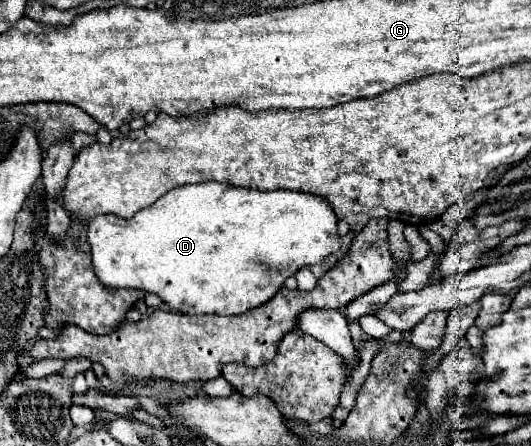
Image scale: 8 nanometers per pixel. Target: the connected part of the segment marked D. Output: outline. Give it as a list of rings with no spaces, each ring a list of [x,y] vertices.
[[[202,182],[202,184],[190,184],[190,186],[180,186],[164,196],[158,198],[152,206],[140,210],[134,218],[124,220],[112,214],[102,214],[90,220],[88,224],[88,244],[92,248],[92,264],[94,272],[100,278],[100,282],[108,288],[138,288],[144,292],[158,294],[172,310],[182,312],[182,314],[242,314],[254,306],[264,304],[270,300],[280,286],[284,284],[286,278],[294,276],[300,268],[304,266],[314,266],[334,254],[340,248],[340,236],[338,236],[338,218],[334,210],[330,208],[326,198],[320,198],[316,194],[306,194],[306,192],[296,192],[296,190],[274,190],[274,192],[260,192],[260,190],[248,190],[248,188],[238,188],[232,184],[222,184],[222,182]]]

